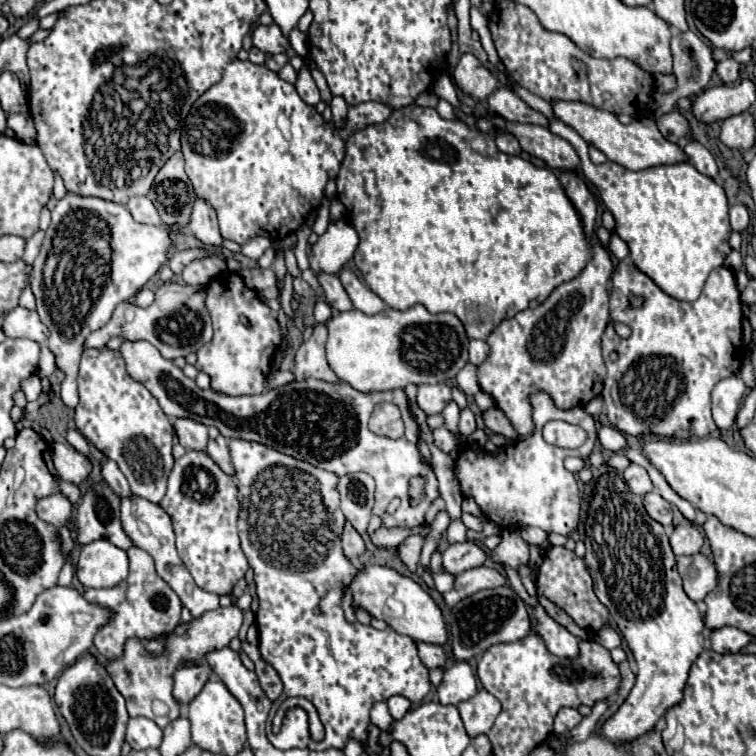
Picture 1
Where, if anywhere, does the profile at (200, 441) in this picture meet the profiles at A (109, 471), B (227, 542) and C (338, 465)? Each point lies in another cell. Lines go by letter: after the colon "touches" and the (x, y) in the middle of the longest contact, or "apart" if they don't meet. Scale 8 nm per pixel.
A: apart
B: touches (195, 449)
C: touches (191, 418)

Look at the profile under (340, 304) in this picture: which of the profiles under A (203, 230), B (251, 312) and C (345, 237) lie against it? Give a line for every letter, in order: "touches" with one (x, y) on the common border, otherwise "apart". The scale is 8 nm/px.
A: apart
B: apart
C: touches (327, 272)

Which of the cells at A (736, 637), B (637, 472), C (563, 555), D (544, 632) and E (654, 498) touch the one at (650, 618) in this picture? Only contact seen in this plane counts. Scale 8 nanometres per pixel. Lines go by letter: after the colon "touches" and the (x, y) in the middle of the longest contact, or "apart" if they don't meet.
A: touches (706, 638)
B: touches (629, 488)
C: touches (594, 589)
D: apart
E: touches (650, 515)

